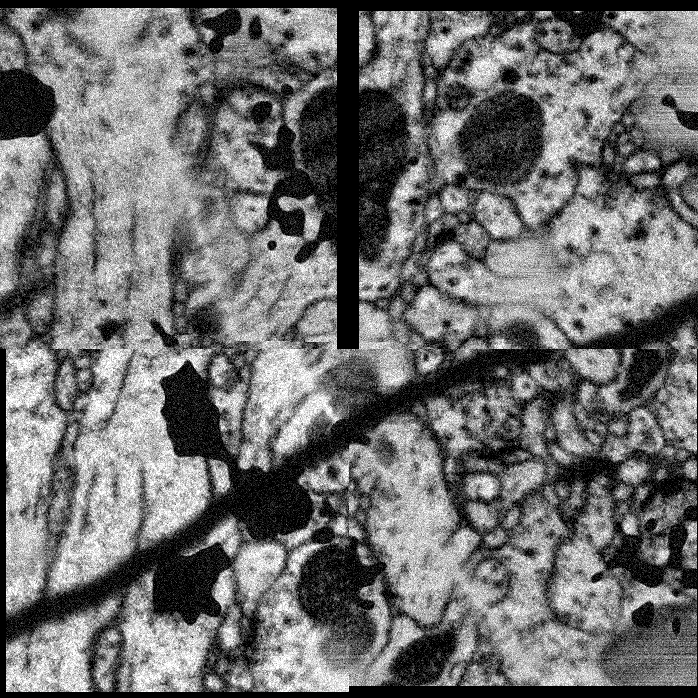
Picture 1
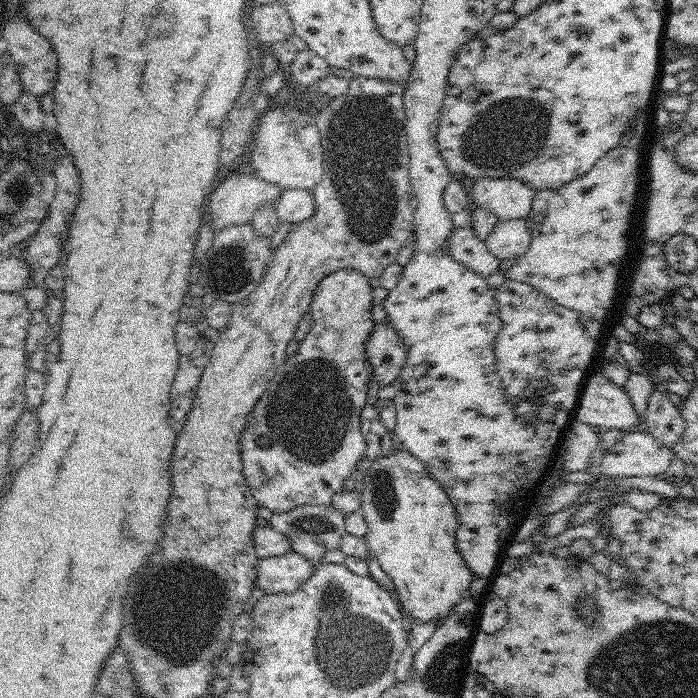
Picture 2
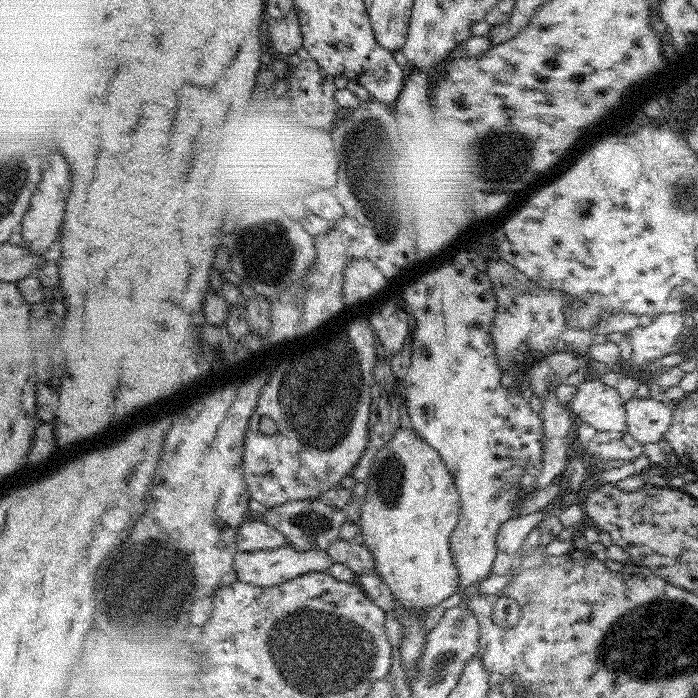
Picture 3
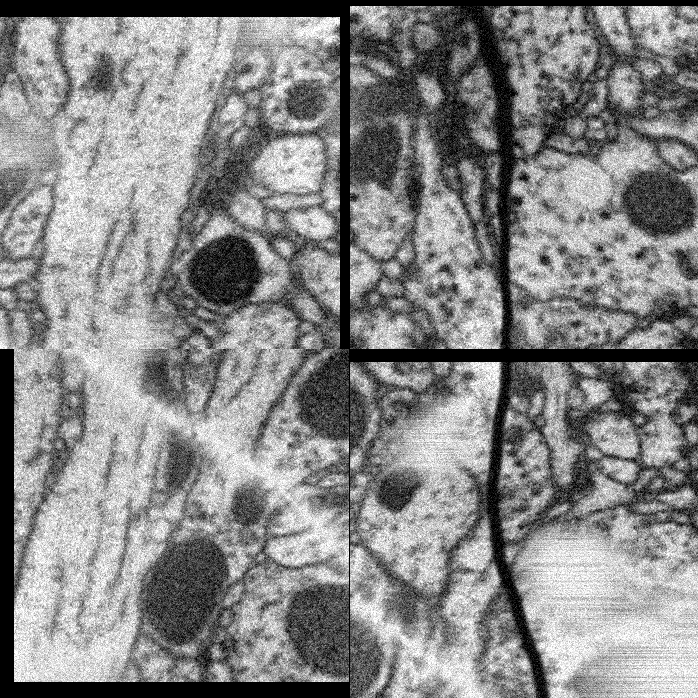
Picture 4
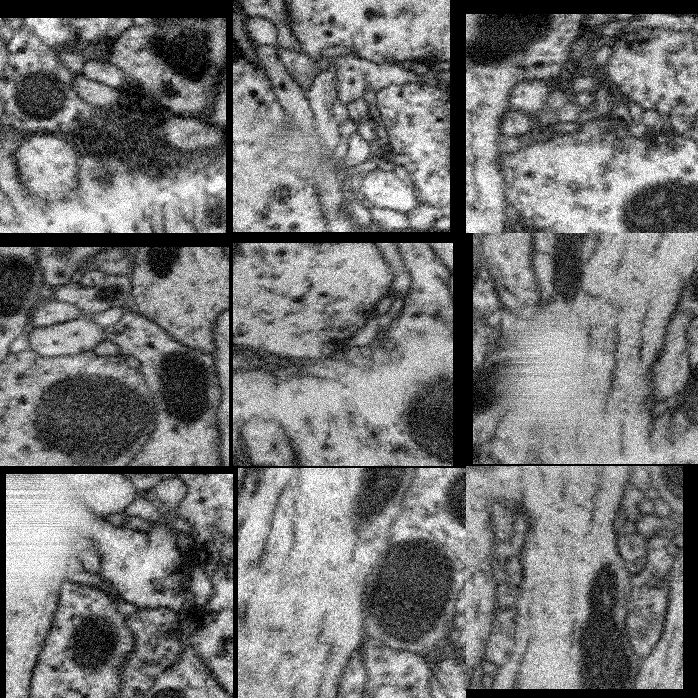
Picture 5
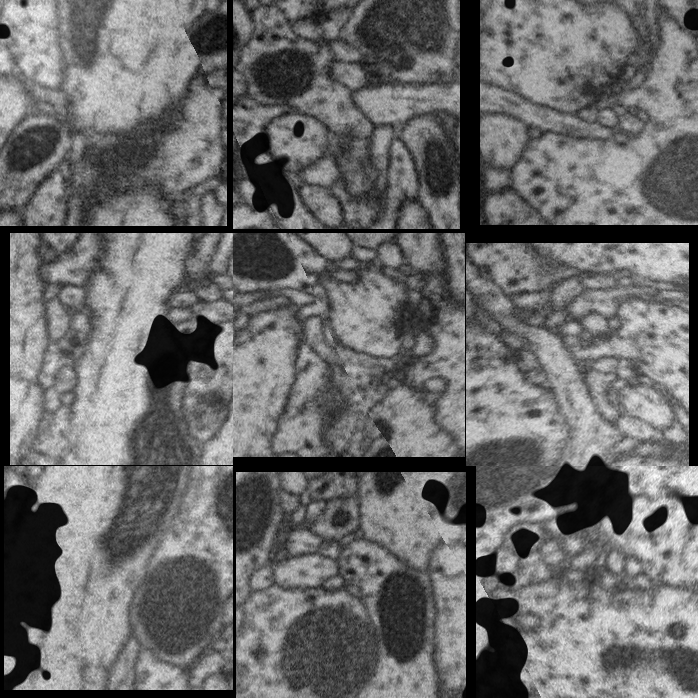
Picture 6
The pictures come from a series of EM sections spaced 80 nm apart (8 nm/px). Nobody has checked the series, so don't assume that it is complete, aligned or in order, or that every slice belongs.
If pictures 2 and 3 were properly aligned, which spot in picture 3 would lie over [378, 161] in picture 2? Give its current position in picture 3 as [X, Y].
[382, 168]

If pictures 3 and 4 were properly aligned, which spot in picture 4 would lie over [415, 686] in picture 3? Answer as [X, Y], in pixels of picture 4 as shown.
[417, 697]

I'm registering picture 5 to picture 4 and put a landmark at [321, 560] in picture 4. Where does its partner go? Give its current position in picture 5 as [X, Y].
[73, 352]

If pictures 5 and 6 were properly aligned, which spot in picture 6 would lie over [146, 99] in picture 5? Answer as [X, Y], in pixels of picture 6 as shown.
[381, 69]

